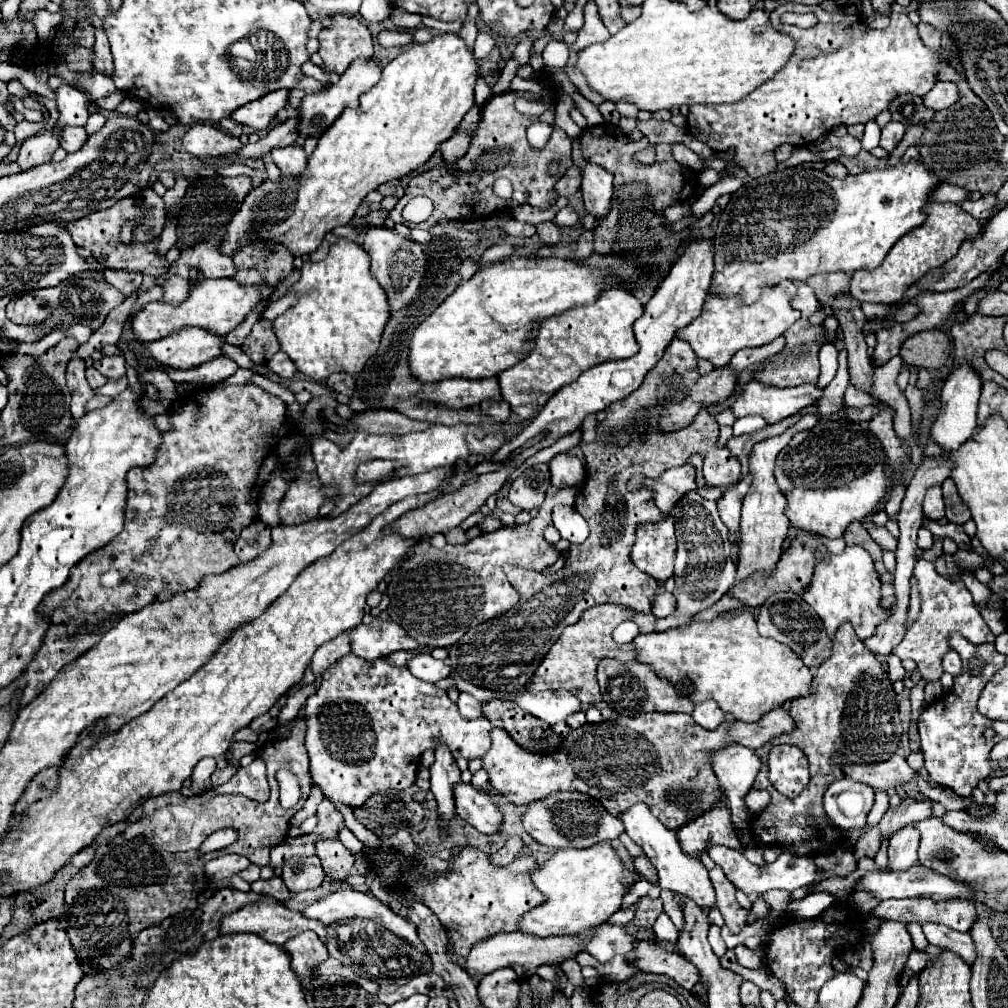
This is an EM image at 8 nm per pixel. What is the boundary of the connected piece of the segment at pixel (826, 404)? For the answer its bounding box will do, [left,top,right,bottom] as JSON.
[817,349,849,417]

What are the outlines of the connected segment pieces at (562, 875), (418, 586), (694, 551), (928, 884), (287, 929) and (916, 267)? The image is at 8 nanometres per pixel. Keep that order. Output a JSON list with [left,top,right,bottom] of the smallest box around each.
[[519,841,641,937],[387,487,577,649],[657,491,735,631],[855,865,971,901],[221,897,327,945],[849,201,981,305]]

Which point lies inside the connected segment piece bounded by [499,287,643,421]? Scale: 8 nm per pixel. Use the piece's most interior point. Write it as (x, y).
(584, 337)

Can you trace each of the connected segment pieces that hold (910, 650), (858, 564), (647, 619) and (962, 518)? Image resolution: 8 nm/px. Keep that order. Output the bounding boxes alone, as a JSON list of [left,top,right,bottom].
[[893,561,995,681],[801,547,889,641],[529,605,655,705],[941,477,971,525]]

